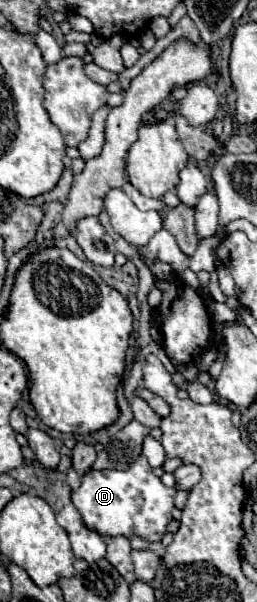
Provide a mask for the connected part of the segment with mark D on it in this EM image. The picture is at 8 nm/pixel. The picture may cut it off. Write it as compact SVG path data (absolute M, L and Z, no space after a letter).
M141 454L129 470L89 470L81 486L73 492L73 504L81 512L85 526L105 536L141 536L145 540L161 540L173 512L175 488L163 486L153 474L147 458Z

